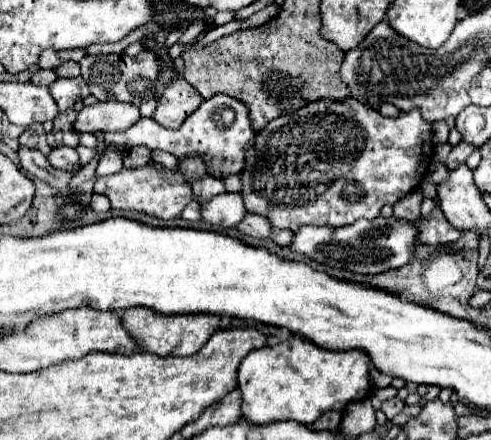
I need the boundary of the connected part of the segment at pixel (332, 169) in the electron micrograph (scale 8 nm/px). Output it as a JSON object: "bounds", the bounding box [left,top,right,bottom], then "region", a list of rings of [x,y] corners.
{"bounds":[241,99,431,231],"region":[[[319,99],[297,113],[273,119],[257,133],[253,147],[245,155],[241,195],[249,213],[267,217],[277,229],[295,231],[303,225],[343,227],[361,217],[377,217],[385,203],[395,205],[405,193],[417,189],[431,159],[431,123],[423,121],[417,109],[391,119],[355,99]]]}

